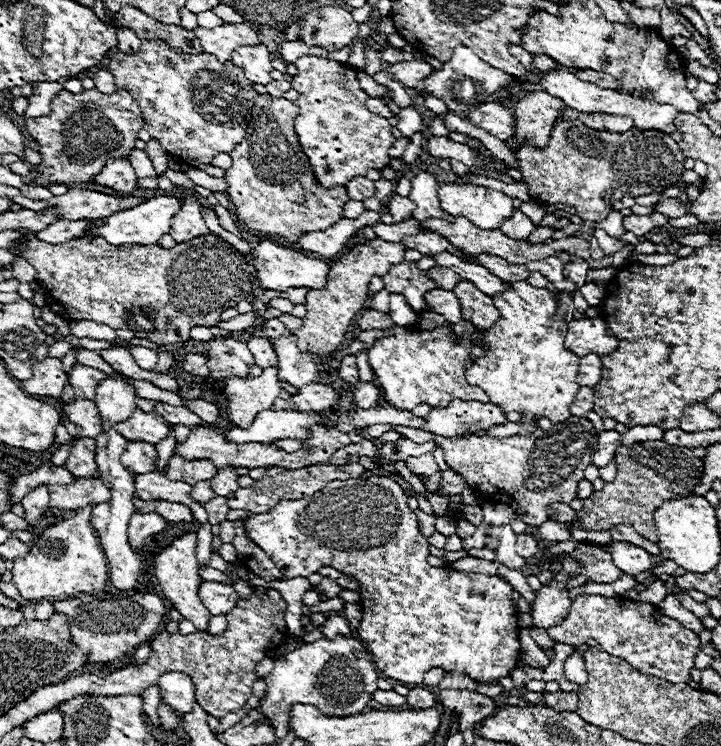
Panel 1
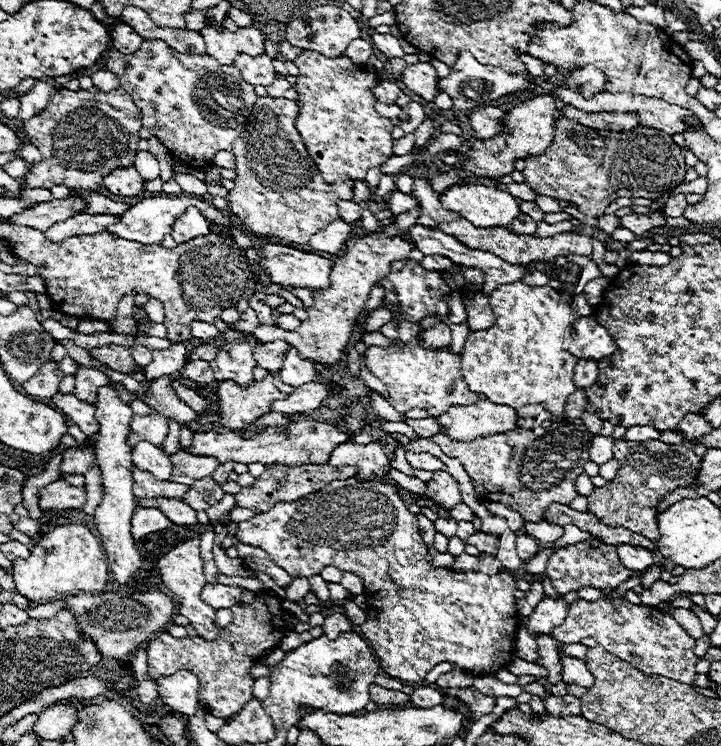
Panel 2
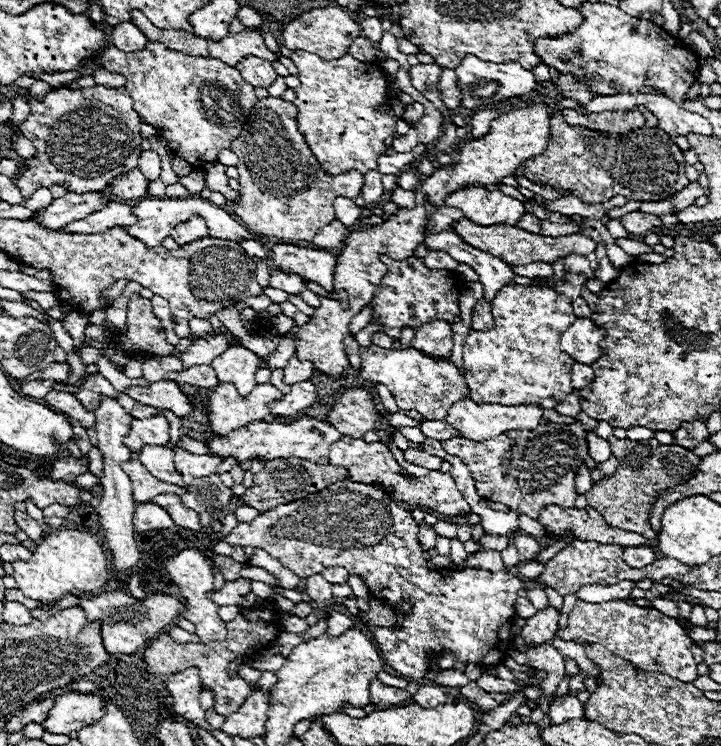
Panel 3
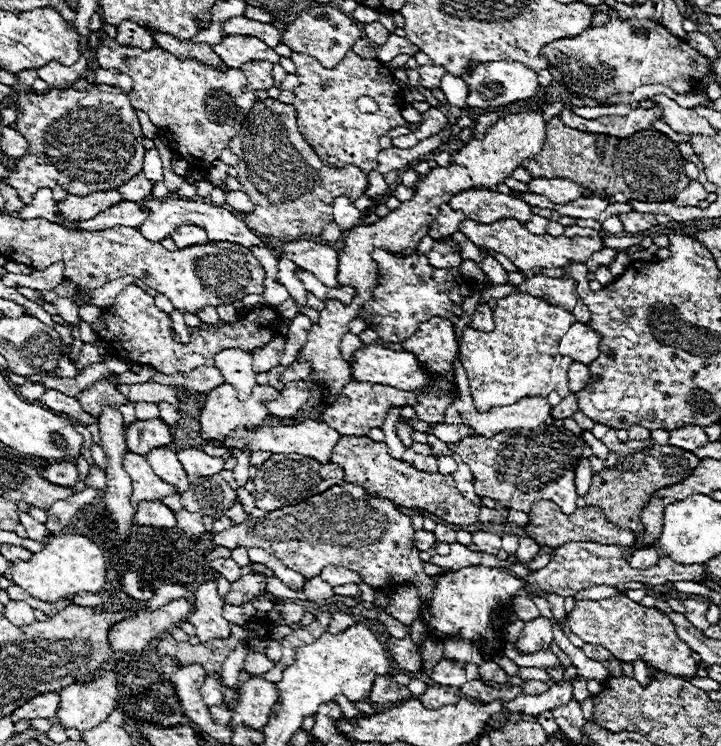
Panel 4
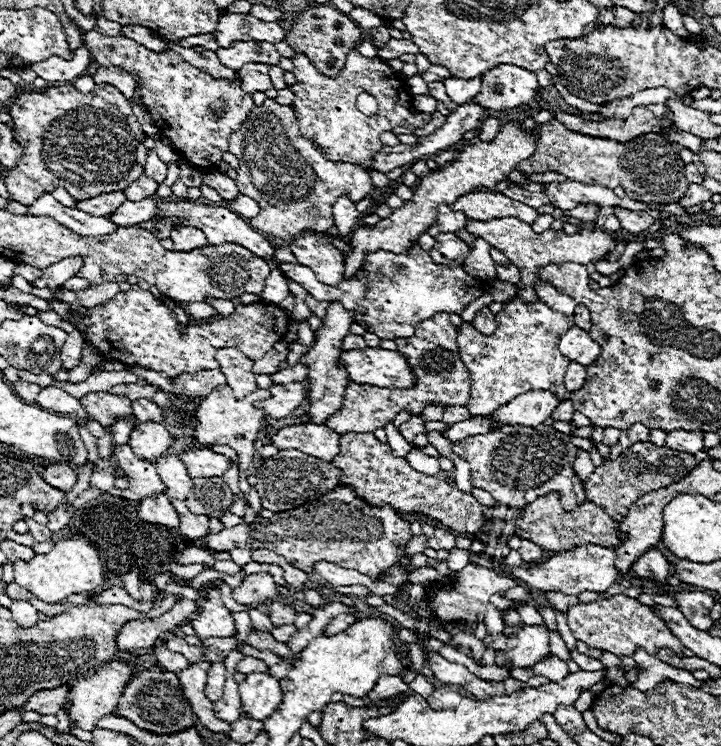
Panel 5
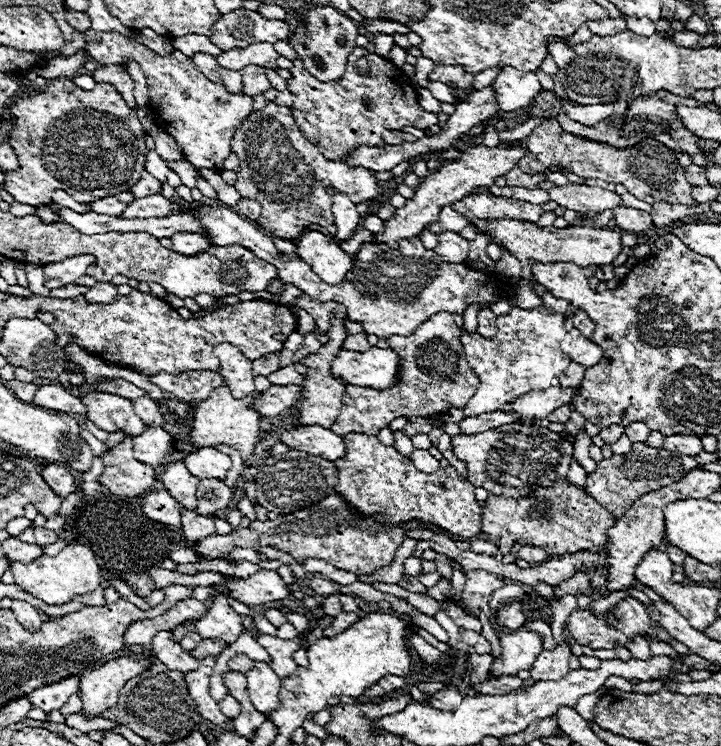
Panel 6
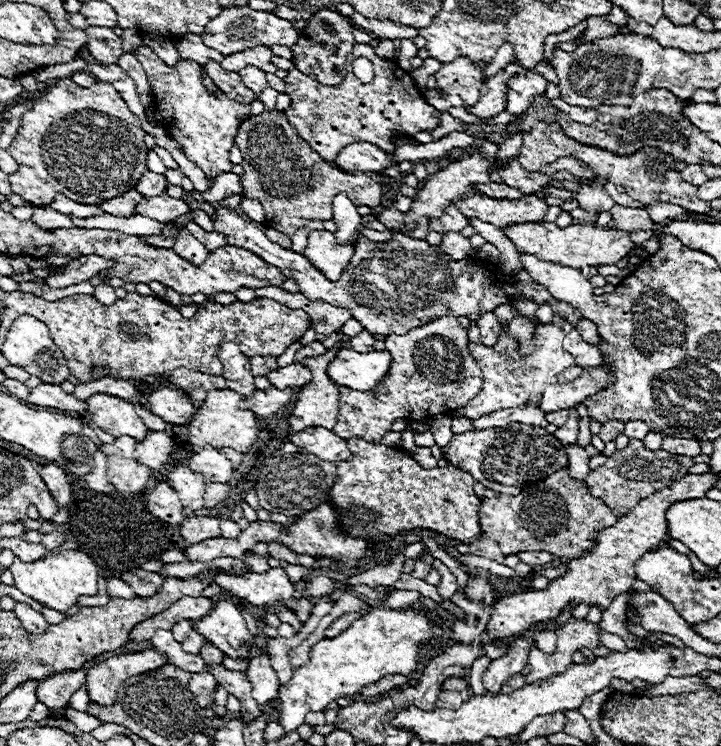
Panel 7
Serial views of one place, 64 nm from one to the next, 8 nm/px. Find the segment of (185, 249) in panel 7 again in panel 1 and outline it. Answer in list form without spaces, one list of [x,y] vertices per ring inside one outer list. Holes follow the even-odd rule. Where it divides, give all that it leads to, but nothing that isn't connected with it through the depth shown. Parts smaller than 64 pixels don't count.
[[[180,196],[184,198],[184,204],[180,208],[180,212],[172,218],[172,226],[170,226],[170,236],[176,242],[188,242],[192,238],[198,236],[206,236],[210,234],[210,230],[204,224],[204,218],[200,214],[200,204],[194,196]]]

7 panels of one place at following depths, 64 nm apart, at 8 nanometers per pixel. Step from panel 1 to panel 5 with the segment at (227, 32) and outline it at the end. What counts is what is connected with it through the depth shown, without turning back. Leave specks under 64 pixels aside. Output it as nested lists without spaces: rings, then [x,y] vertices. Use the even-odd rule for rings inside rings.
[[[240,42],[240,44],[234,44],[232,48],[218,48],[216,56],[226,68],[232,68],[232,70],[240,70],[248,62],[276,66],[280,60],[276,46],[270,42]]]

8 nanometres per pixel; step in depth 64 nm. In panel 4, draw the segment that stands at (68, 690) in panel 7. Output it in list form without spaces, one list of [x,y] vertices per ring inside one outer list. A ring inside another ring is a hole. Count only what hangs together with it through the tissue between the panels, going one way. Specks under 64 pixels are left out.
[[[44,692],[40,696],[34,696],[32,700],[28,700],[28,704],[16,708],[12,718],[14,718],[14,722],[18,722],[22,718],[54,718],[58,712],[58,704],[60,704],[58,692]]]

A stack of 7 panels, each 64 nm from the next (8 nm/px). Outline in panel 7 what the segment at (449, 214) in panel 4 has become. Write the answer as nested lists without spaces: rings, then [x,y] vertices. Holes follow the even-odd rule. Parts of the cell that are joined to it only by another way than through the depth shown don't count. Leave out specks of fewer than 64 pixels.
[[[448,206],[440,218],[430,220],[432,232],[460,232],[464,226],[468,226],[468,220],[454,206]]]

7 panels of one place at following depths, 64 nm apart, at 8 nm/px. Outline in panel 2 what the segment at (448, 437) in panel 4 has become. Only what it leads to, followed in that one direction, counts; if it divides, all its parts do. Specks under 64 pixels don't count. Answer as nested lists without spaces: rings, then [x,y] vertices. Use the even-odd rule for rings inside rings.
[[[408,418],[406,424],[410,424],[422,438],[432,438],[432,436],[440,434],[440,430],[442,430],[440,422],[432,420],[432,418],[424,418],[424,420],[412,420],[412,418]]]

